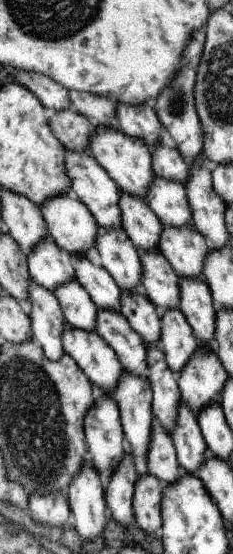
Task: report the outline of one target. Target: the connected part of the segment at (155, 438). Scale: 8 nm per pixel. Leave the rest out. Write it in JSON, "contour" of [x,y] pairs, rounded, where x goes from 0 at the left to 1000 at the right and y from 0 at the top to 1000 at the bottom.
{"contour":[[[661,755],[644,769],[639,803],[622,829],[635,852],[704,875],[751,868],[777,854],[742,798]]]}

